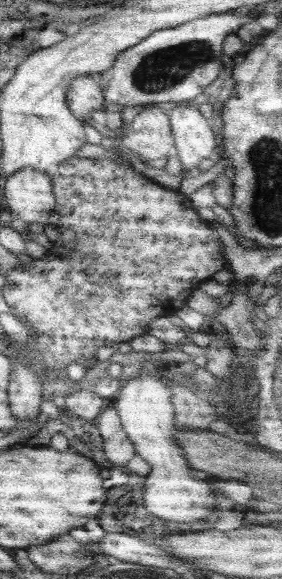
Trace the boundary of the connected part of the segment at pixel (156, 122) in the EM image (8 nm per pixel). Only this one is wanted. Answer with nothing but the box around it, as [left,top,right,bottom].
[122,107,174,161]

